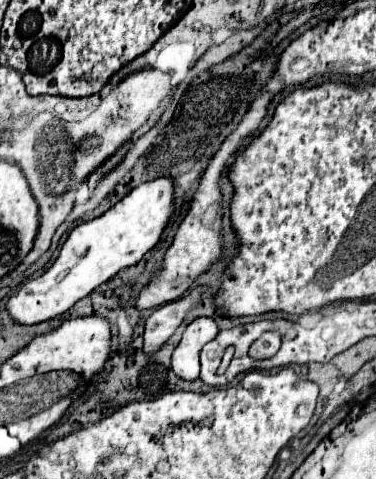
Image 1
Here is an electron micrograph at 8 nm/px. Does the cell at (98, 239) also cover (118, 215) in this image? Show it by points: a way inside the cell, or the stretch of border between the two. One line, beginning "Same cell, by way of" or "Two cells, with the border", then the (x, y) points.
Same cell, by way of (110, 227)

